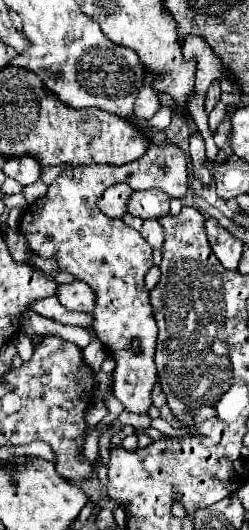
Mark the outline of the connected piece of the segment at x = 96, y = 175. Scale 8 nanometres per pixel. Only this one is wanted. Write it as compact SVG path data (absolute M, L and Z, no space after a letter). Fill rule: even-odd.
M149 147L143 157L125 163L125 165L79 165L79 167L67 167L47 189L47 195L31 203L21 219L19 231L25 235L27 245L31 247L33 253L41 257L51 257L55 255L59 261L59 269L67 269L73 273L79 281L85 281L93 287L97 295L97 311L95 315L95 333L101 339L101 343L111 351L117 367L113 371L113 395L123 403L125 411L147 415L149 407L153 405L151 401L151 391L153 385L157 383L157 369L153 363L155 355L155 341L157 341L157 325L153 319L153 309L149 303L149 291L145 287L145 275L153 265L151 259L151 245L141 237L141 233L133 231L131 227L123 225L121 219L111 219L105 217L95 201L97 197L111 185L117 183L129 183L131 189L151 189L157 187L165 191L171 197L183 197L187 191L187 159L185 153L179 147ZM137 339L141 345L141 351L135 353L131 349L131 341Z

